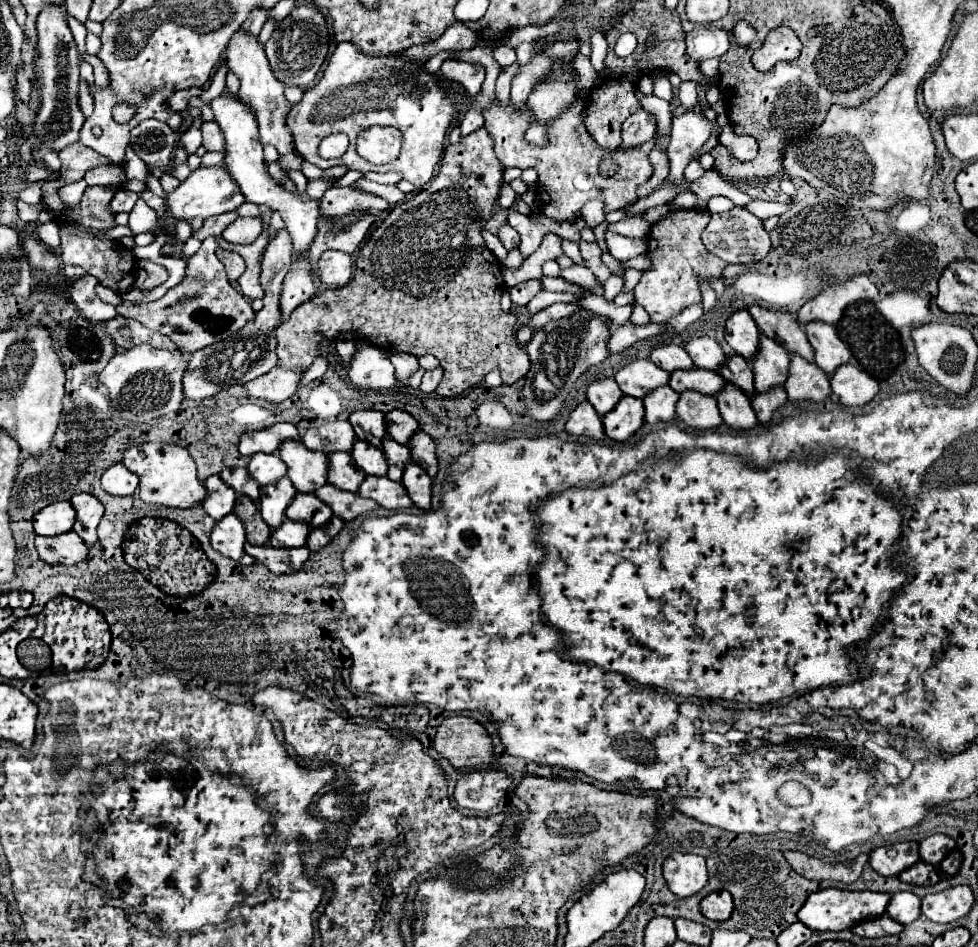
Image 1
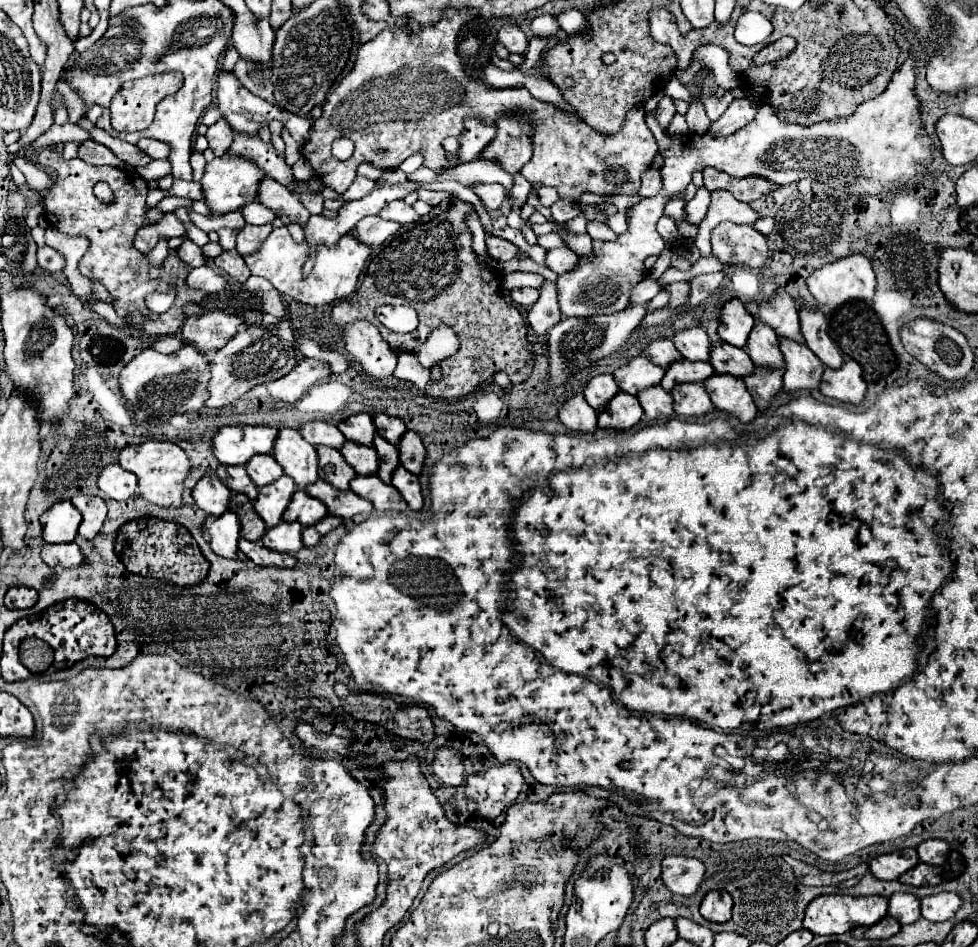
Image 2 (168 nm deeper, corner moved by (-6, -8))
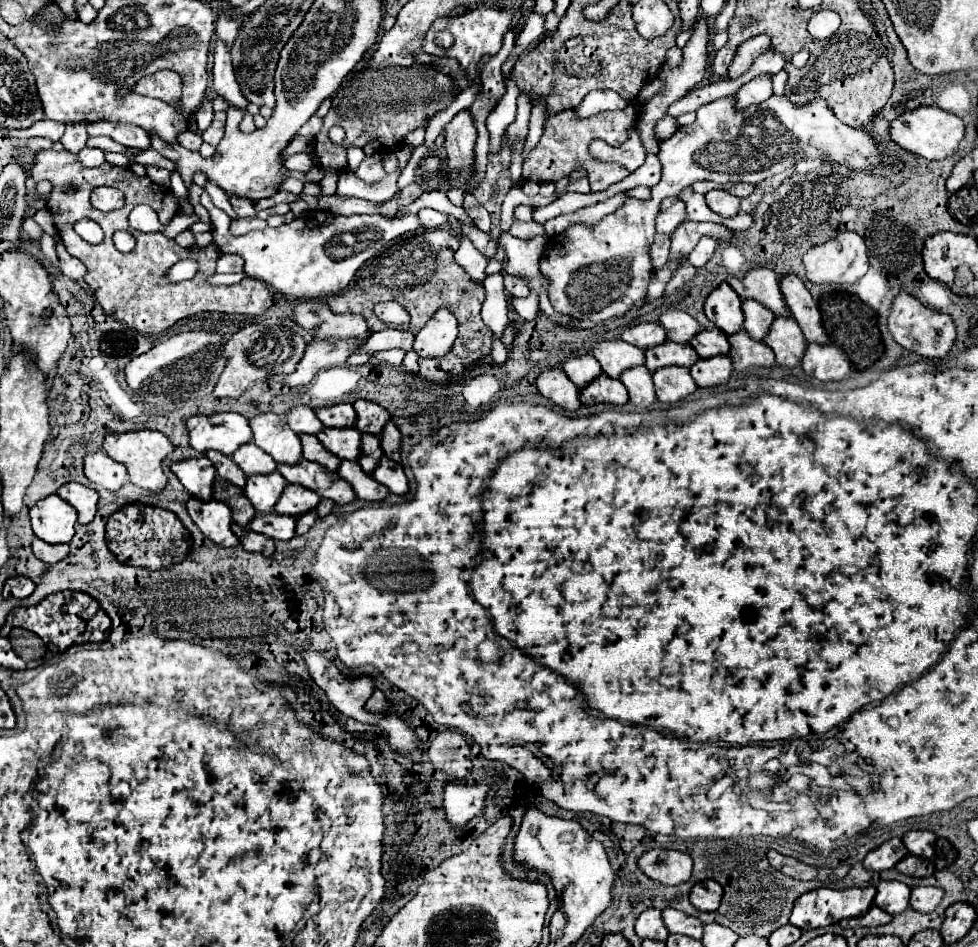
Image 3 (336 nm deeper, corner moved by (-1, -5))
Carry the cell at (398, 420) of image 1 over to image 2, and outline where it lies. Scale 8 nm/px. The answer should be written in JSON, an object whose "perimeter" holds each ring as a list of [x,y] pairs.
{"perimeter":[[[373,415],[373,423],[377,433],[393,445],[397,445],[401,435],[407,431],[405,423],[399,417],[391,417],[391,415]]]}

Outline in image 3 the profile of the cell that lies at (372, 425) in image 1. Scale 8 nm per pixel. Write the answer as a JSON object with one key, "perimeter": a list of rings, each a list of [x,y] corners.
{"perimeter":[[[336,404],[330,408],[318,408],[318,418],[326,428],[354,428],[356,412],[352,404]]]}

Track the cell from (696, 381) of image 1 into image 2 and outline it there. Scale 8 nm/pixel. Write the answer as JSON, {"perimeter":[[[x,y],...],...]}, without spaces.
{"perimeter":[[[681,359],[671,363],[671,367],[665,371],[663,379],[661,379],[661,387],[665,391],[671,391],[675,385],[679,383],[701,383],[707,377],[711,377],[715,371],[711,367],[711,363],[691,363],[689,359]]]}

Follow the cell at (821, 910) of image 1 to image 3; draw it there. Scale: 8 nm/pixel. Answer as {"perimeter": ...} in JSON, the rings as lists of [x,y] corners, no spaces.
{"perimeter":[[[818,888],[802,894],[794,902],[790,924],[800,930],[814,930],[836,924],[844,918],[864,916],[872,908],[874,896],[876,888]]]}

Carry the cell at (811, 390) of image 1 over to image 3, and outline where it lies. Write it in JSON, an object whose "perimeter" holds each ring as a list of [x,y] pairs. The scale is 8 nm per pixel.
{"perimeter":[[[776,318],[764,342],[774,350],[778,366],[784,368],[800,366],[808,346],[794,318]]]}

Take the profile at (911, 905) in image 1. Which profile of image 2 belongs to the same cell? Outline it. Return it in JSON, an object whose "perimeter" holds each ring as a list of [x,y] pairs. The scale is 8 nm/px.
{"perimeter":[[[895,893],[889,897],[889,915],[893,915],[901,925],[909,925],[919,919],[919,899],[911,893]]]}

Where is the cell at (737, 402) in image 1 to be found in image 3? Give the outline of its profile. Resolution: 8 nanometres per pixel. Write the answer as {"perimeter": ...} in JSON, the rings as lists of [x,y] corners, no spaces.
{"perimeter":[[[714,356],[710,360],[698,360],[698,364],[690,368],[690,372],[700,388],[712,388],[728,384],[732,376],[732,362],[730,356]]]}

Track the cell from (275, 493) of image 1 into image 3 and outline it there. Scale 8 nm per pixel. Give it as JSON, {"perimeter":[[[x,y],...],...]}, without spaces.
{"perimeter":[[[272,472],[264,476],[248,476],[244,492],[246,492],[246,498],[252,502],[252,506],[256,508],[256,512],[266,514],[274,510],[286,484],[288,482],[280,472]]]}

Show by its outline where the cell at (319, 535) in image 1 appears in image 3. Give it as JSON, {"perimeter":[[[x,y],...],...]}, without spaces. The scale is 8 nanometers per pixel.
{"perimeter":[[[312,510],[312,512],[306,512],[306,514],[298,516],[298,518],[296,518],[296,534],[298,534],[298,536],[306,534],[306,532],[310,530],[310,526],[312,526],[316,520],[318,520],[318,514],[316,514],[316,510]]]}

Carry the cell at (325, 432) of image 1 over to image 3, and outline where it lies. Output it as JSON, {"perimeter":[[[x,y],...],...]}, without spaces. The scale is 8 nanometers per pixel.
{"perimeter":[[[296,406],[288,416],[288,426],[296,432],[296,434],[320,434],[322,432],[322,422],[318,420],[318,416],[314,414],[314,410],[310,410],[308,406]]]}

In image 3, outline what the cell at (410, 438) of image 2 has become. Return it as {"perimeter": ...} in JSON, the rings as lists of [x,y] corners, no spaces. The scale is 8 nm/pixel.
{"perimeter":[[[388,422],[382,436],[380,436],[380,442],[382,442],[382,450],[384,454],[394,460],[394,462],[402,462],[402,432],[398,430],[398,426],[394,422]]]}

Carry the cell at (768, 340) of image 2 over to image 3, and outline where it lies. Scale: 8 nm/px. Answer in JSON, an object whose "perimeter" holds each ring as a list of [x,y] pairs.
{"perimeter":[[[744,300],[742,310],[744,310],[744,318],[746,318],[742,328],[750,334],[750,338],[764,342],[766,332],[770,330],[776,316],[768,308],[762,308],[762,304],[758,304],[756,300]]]}

